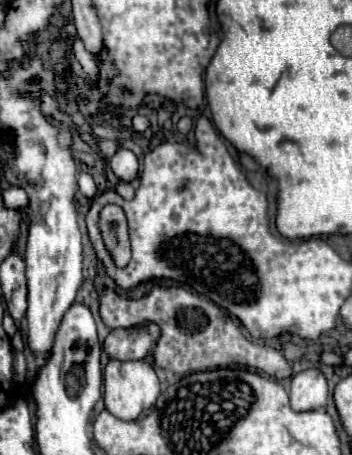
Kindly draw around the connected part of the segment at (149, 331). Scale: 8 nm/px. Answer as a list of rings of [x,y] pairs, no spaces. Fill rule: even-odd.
[[[142,325],[134,329],[114,329],[104,341],[104,353],[108,359],[120,361],[136,361],[144,359],[158,337],[156,325]]]

